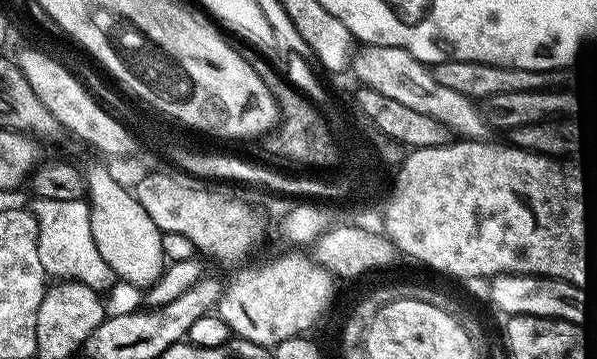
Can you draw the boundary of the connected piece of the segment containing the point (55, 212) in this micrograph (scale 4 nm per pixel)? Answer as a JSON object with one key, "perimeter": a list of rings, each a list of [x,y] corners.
{"perimeter":[[[33,197],[31,199],[31,204],[28,204],[28,209],[30,213],[32,213],[33,217],[36,220],[37,224],[37,242],[38,242],[38,260],[42,263],[42,268],[47,275],[54,275],[54,278],[71,278],[75,282],[80,282],[86,284],[87,287],[90,287],[92,290],[97,292],[104,292],[107,291],[109,287],[112,286],[113,282],[115,281],[115,274],[112,270],[108,269],[108,265],[106,265],[105,261],[102,260],[100,254],[95,252],[89,252],[86,254],[86,250],[90,248],[89,240],[91,239],[91,234],[88,231],[88,218],[89,218],[89,205],[87,201],[80,199],[78,201],[68,201],[68,200],[46,200],[45,198],[37,198]]]}

